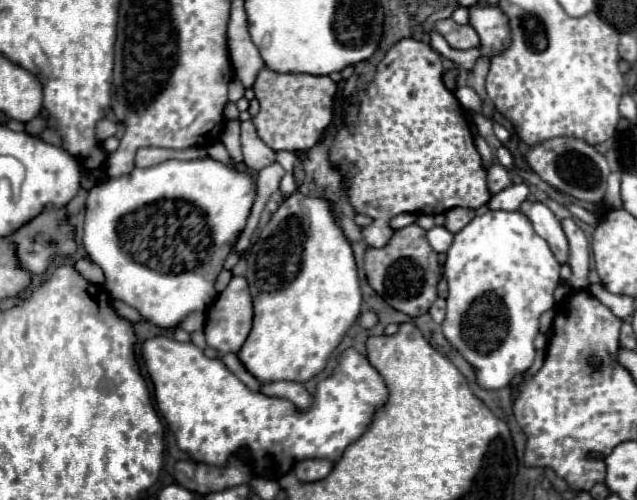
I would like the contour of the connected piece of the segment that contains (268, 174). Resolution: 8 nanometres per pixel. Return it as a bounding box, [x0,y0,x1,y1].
[224,162,284,270]

